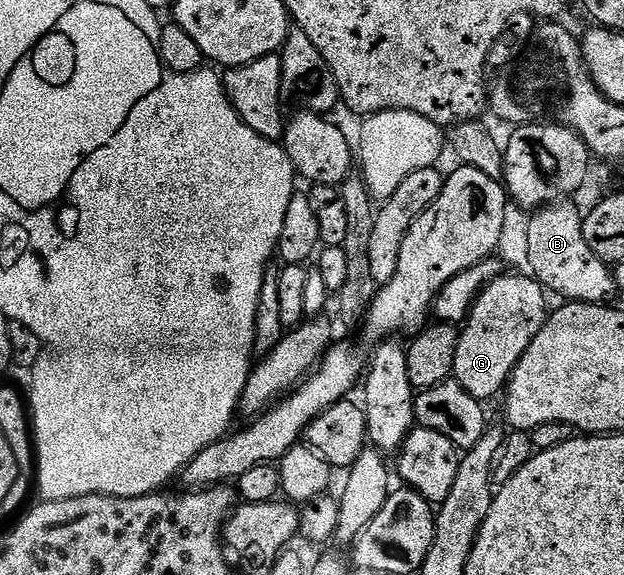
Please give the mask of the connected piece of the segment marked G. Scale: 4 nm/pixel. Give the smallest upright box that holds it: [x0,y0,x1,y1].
[453,274,549,401]

